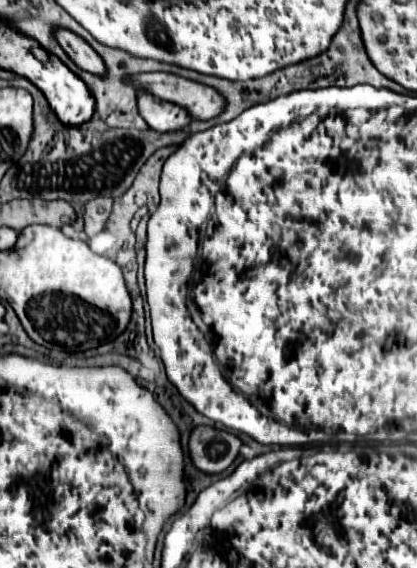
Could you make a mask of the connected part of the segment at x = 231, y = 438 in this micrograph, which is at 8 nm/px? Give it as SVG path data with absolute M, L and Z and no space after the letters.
M208 425L194 427L188 441L190 459L204 473L222 473L228 469L238 457L240 445L242 441L236 435Z

